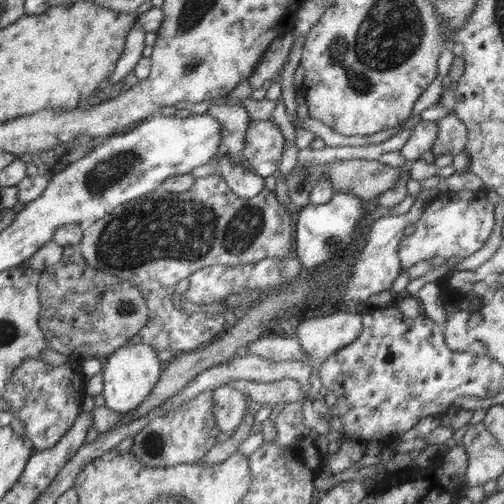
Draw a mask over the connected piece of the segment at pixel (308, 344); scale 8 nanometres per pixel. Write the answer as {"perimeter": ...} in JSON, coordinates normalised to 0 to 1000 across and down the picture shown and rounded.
{"perimeter":[[[677,615],[583,637],[589,651],[585,669],[595,677],[597,694],[615,704],[623,728],[633,728],[655,704],[698,683],[720,649],[714,623]]]}

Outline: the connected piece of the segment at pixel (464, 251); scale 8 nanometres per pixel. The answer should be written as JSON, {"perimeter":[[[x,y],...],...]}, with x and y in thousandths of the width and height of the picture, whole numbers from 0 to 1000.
{"perimeter":[[[885,375],[885,389],[865,393],[823,440],[821,460],[802,466],[794,478],[788,502],[796,532],[810,534],[833,516],[851,516],[863,508],[887,514],[893,508],[911,508],[917,514],[937,508],[964,484],[968,468],[976,464],[984,440],[980,427],[980,405],[956,393],[946,379]]]}

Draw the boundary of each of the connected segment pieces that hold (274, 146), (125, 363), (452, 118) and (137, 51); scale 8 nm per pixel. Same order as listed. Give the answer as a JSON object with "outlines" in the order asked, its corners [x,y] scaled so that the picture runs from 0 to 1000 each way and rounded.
{"outlines":[[[[542,234],[494,244],[480,294],[482,321],[524,353],[540,349],[552,337],[565,276]]],[[[278,679],[238,688],[206,714],[200,784],[210,810],[226,817],[260,817],[302,778],[325,728],[312,706],[298,685]]],[[[893,226],[875,238],[865,238],[869,250],[869,272],[857,288],[857,304],[865,306],[905,306],[921,300],[927,278],[927,256],[913,236],[901,226]]],[[[274,40],[260,52],[250,73],[246,99],[230,123],[226,143],[222,143],[222,149],[206,167],[214,169],[226,167],[226,163],[242,163],[266,139],[266,133],[270,133],[270,127],[282,115],[282,101],[290,95],[286,87],[288,65]]]]}

